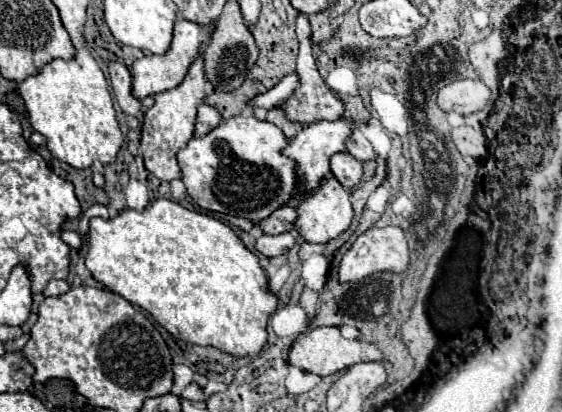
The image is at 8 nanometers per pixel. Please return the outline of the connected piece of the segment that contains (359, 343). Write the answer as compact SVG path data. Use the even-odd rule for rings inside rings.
M321 326L321 328L313 328L307 334L301 334L295 338L291 350L289 350L289 364L299 366L311 374L317 376L331 376L339 370L345 370L357 362L377 362L383 358L383 352L377 344L373 342L363 342L363 340L351 340L351 338L343 338L341 330L337 326Z

